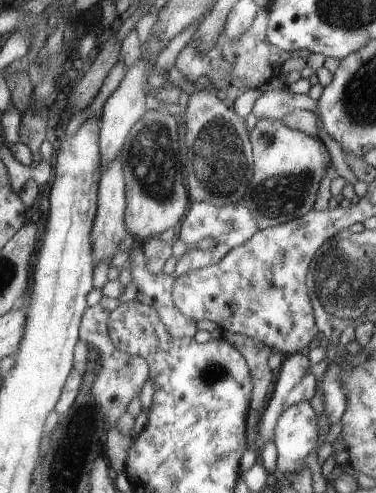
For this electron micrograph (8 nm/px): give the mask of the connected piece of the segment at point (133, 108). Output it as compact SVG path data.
M140 55L139 63L128 68L124 79L119 83L119 86L108 97L104 105L103 129L102 138L100 138L101 147L103 149L103 171L109 166L119 154L123 152L126 138L130 130L136 122L146 113L146 69L148 65L144 63L144 59Z

